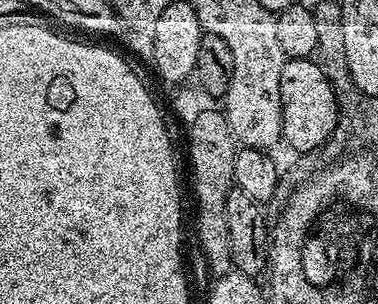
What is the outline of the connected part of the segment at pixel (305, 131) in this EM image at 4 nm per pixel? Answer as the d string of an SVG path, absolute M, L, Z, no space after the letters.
M289 58L281 68L281 108L283 109L283 137L289 148L299 154L312 153L333 136L333 128L337 128L339 119L339 97L331 82L325 76L322 65L311 58Z

